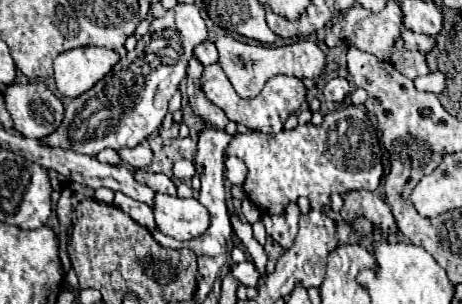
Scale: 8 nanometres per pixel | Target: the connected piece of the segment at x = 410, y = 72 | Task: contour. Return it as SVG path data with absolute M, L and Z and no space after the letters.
M400 43L396 45L394 53L392 53L392 65L406 75L408 79L416 79L418 75L428 75L430 69L424 61L424 55L418 51L406 51Z

